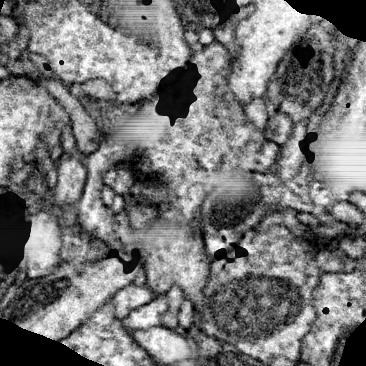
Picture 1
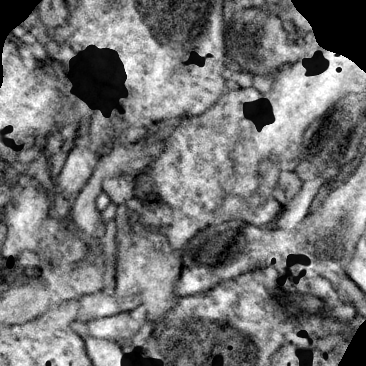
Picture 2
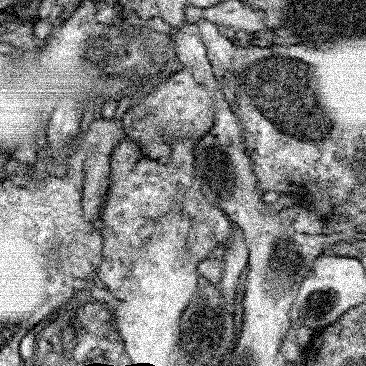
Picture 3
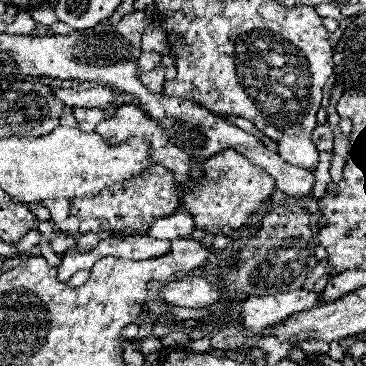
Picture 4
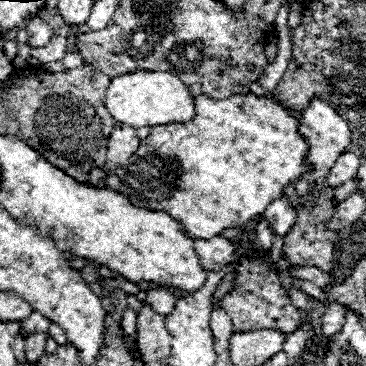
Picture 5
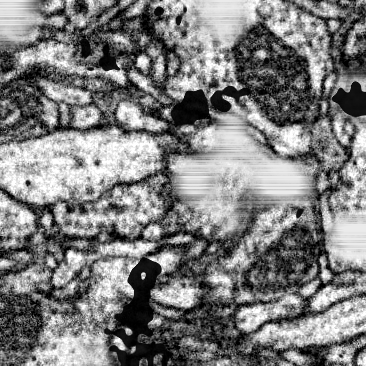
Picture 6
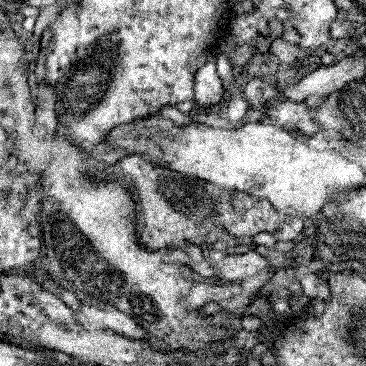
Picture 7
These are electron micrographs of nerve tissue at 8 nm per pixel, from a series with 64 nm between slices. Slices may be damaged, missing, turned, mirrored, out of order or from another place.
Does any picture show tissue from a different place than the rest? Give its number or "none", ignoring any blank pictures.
5

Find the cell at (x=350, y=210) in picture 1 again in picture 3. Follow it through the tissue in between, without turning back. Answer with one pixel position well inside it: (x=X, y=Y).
(x=311, y=221)

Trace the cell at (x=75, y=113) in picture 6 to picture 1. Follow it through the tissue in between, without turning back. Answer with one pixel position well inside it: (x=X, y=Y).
(x=278, y=129)

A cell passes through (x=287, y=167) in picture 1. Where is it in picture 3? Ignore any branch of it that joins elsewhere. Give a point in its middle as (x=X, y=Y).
(x=235, y=259)

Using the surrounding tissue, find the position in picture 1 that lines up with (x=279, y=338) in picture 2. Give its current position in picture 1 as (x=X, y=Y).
(x=316, y=272)

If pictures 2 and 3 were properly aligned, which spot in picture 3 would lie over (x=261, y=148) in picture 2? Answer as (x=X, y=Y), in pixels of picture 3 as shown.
(x=168, y=267)

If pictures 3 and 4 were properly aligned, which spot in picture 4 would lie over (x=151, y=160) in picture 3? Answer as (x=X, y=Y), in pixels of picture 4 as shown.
(x=182, y=199)

